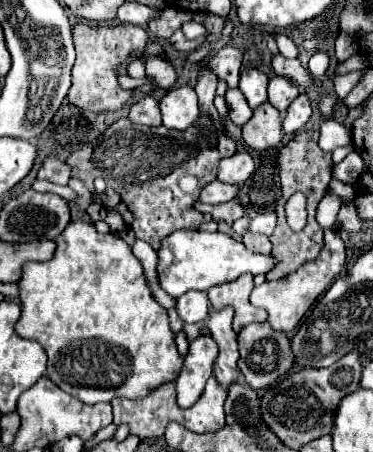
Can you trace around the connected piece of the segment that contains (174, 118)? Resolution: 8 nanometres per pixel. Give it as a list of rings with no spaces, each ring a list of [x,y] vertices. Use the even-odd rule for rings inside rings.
[[[191,86],[171,88],[171,92],[165,98],[161,98],[159,104],[161,104],[161,114],[163,114],[163,124],[173,130],[189,128],[199,116],[197,94]]]

